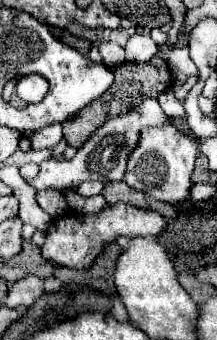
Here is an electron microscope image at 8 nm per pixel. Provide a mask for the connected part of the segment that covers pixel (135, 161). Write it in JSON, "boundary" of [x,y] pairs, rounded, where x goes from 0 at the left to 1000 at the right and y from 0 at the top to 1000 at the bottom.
{"boundary":[[[765,350],[747,374],[654,379],[618,444],[590,462],[571,532],[608,556],[682,568],[682,574],[719,579],[728,591],[765,591],[765,597],[848,591],[848,585],[866,585],[866,562],[885,544],[876,509],[894,497],[903,450],[912,450],[912,438],[903,438],[894,403],[876,403],[829,374],[811,374],[811,362],[793,350]]]}

